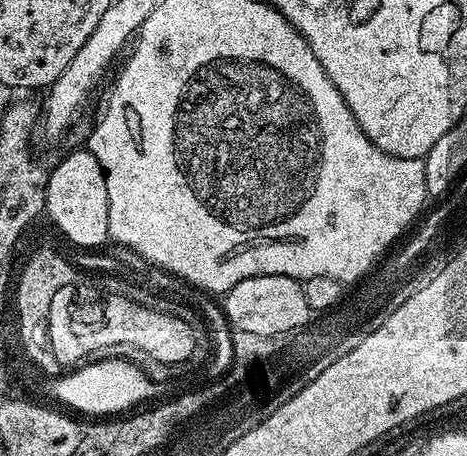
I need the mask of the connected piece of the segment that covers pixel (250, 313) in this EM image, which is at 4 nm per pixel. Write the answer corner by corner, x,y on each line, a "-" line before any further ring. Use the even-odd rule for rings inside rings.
254,276
237,282
223,297
226,323
235,320
239,327
248,328
250,333
266,334
296,325
305,327
309,314
308,303
300,281
285,276

